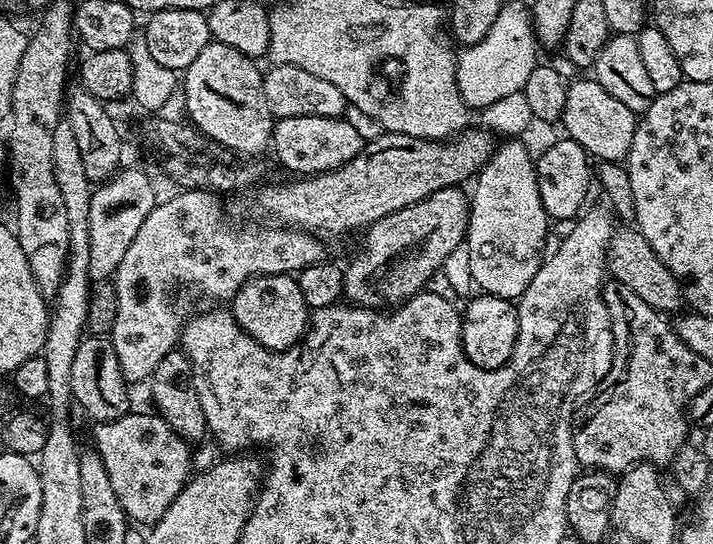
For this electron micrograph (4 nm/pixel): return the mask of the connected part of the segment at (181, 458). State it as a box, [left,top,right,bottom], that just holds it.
[92,410,193,526]

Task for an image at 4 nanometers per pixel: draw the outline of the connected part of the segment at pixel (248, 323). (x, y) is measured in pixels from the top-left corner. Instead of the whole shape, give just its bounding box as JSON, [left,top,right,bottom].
[230,274,310,352]

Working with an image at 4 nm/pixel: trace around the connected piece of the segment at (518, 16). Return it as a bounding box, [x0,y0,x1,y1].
[456,3,538,110]

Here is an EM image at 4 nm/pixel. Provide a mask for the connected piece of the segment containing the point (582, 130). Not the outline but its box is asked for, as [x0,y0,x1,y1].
[562,78,638,161]

